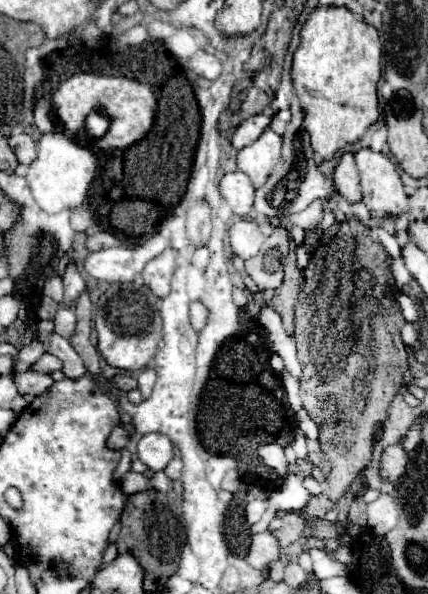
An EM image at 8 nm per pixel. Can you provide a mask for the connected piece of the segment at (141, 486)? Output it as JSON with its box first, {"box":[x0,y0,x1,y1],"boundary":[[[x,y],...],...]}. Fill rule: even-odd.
{"box":[121,472,149,496],"boundary":[[[127,472],[123,478],[121,478],[121,490],[131,496],[131,494],[139,494],[143,490],[149,490],[149,478],[145,478],[143,474],[137,474],[137,472]]]}

